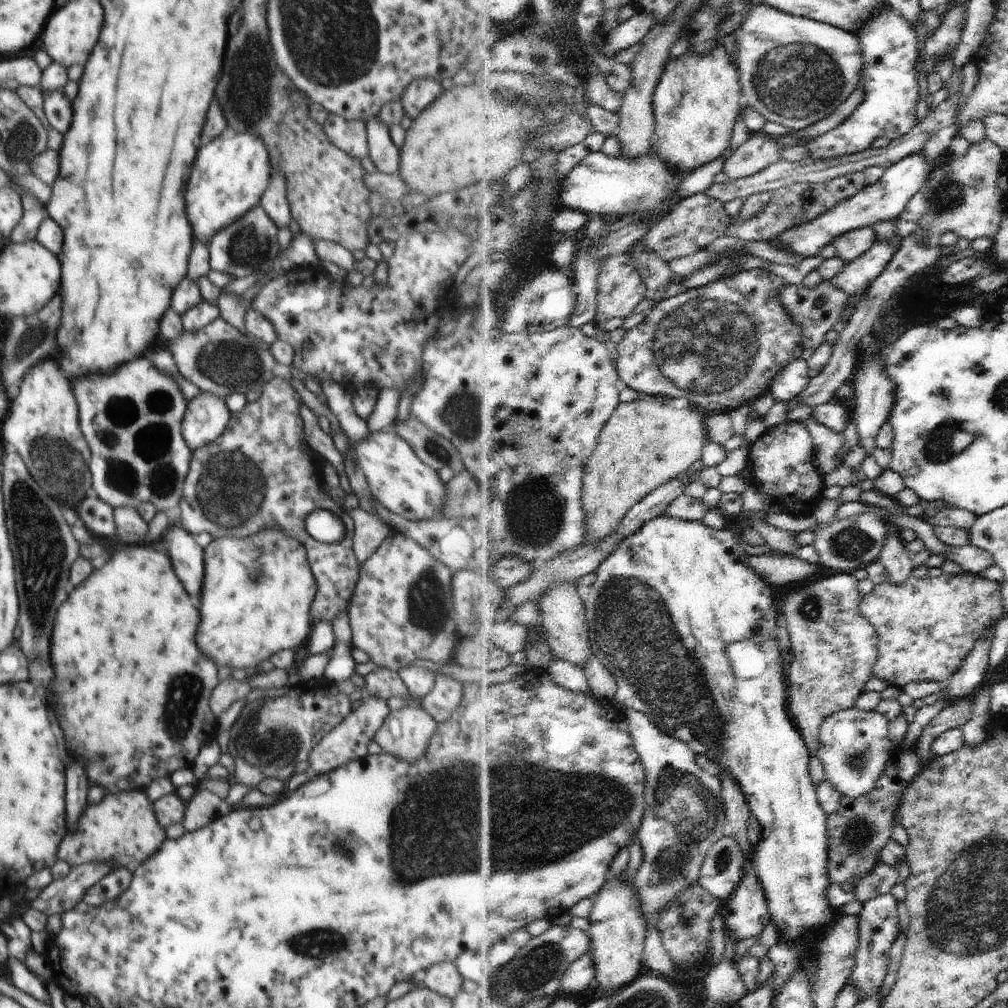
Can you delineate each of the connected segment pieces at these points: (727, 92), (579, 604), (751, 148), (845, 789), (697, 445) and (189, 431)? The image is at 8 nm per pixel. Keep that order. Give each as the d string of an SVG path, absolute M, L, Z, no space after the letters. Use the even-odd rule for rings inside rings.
M724 45L708 58L688 52L677 60L670 61L657 86L653 102L657 122L655 143L658 145L658 152L661 153L662 158L667 159L668 164L676 167L676 170L682 172L685 177L722 158L732 146L736 124L743 112L743 97L741 72L732 63L730 52L724 48Z
M556 582L552 590L544 594L541 602L541 621L554 654L562 660L571 661L576 666L584 664L595 656L590 640L590 621L587 616L587 604L578 592L576 582Z
M754 133L726 162L724 172L728 173L731 179L742 179L778 165L784 160L782 153L786 148L780 148L780 144L774 142L774 139L774 136L766 133Z
M852 707L833 714L822 724L818 756L824 763L827 779L844 796L862 798L876 790L896 747L892 745L890 719L885 713Z
M647 396L642 400L636 398L631 403L620 403L614 416L605 426L598 448L588 463L587 476L584 478L583 499L588 515L588 535L584 547L608 542L608 538L612 538L616 530L620 530L620 526L632 509L660 486L690 470L704 456L704 448L709 442L708 430L704 428L708 417L700 413L699 409L694 409L690 403L682 402L679 405L677 400L673 400L675 402L673 405L662 401L661 398L662 396L656 398Z
M200 392L192 398L182 418L182 436L188 448L195 451L214 442L226 430L232 413L225 398L212 392Z

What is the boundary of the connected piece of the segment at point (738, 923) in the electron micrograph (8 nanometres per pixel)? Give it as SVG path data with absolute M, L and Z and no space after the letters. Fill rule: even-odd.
M751 865L743 884L729 904L730 914L725 918L725 934L736 942L760 936L770 928L772 914L768 894L756 867Z

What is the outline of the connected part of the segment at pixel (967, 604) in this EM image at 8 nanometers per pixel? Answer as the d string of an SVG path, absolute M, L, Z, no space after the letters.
M966 572L959 575L942 573L938 577L923 579L912 575L906 584L888 582L876 586L871 593L864 596L860 614L870 618L881 636L881 655L874 667L877 678L887 680L890 685L901 689L910 682L924 680L935 680L943 684L965 664L980 638L984 638L984 634L988 632L988 626L1004 616L1002 584Z

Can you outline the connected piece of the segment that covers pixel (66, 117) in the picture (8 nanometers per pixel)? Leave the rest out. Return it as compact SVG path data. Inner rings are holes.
M62 90L43 92L42 113L60 134L66 134L72 122L72 100Z

